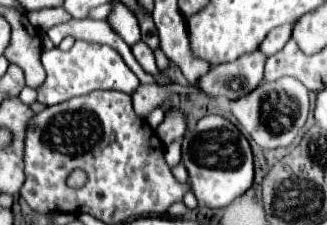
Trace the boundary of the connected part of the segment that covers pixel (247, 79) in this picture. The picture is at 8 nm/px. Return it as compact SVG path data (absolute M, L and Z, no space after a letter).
M257 49L231 63L215 65L205 77L201 77L199 87L213 97L223 95L225 99L239 99L251 93L263 81L265 59L265 53Z

